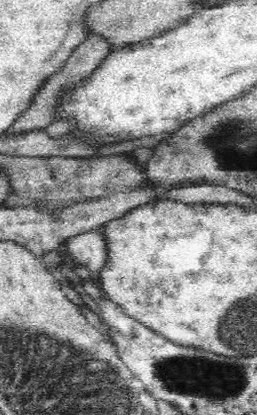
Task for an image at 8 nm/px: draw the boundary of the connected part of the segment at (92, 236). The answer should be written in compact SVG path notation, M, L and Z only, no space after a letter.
M106 227L83 232L66 240L66 256L73 264L80 264L92 273L99 273L108 262Z

